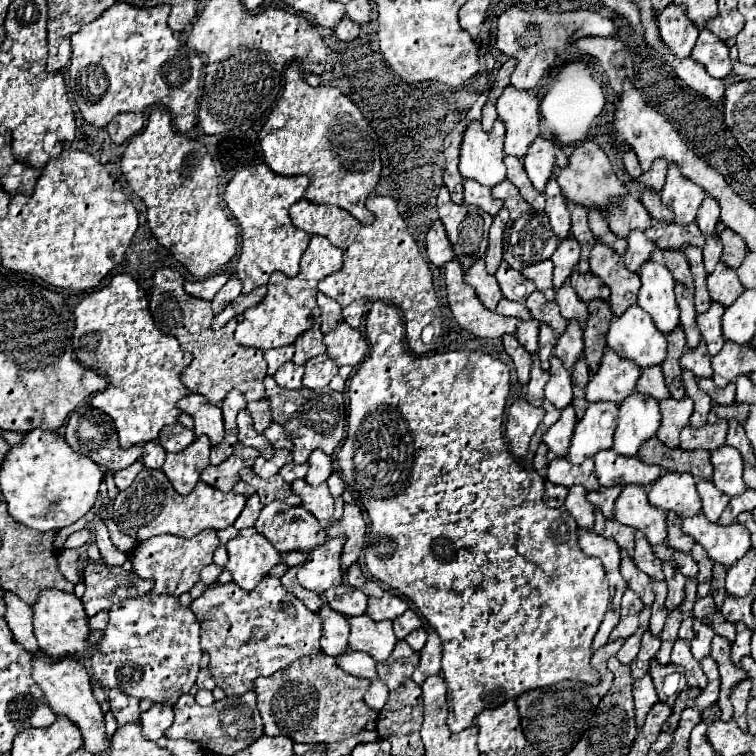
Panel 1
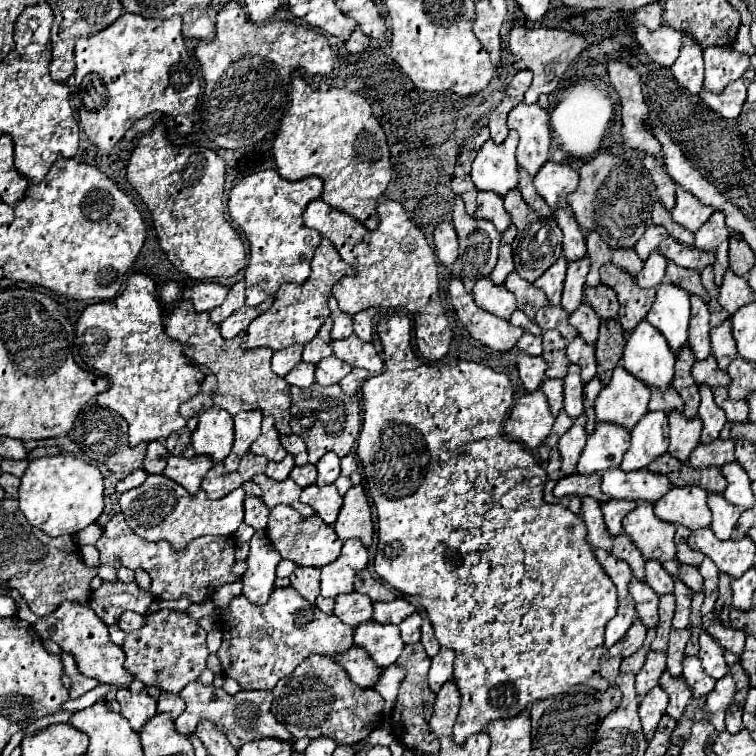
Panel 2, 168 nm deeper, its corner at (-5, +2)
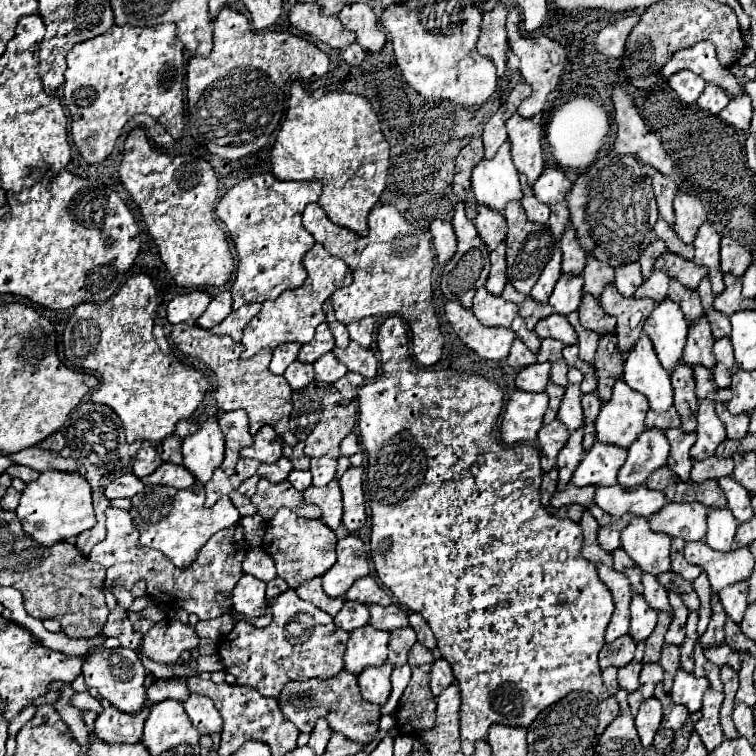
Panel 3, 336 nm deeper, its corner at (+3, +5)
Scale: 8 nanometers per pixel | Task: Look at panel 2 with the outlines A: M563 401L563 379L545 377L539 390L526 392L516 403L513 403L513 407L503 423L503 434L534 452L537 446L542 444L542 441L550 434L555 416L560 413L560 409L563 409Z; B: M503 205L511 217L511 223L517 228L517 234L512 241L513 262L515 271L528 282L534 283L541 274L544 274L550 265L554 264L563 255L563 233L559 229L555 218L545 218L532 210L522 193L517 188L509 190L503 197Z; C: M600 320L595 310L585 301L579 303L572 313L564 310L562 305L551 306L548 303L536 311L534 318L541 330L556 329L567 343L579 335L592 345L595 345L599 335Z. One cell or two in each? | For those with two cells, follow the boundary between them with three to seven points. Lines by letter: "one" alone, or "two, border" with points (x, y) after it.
A: two, border (540, 388), (546, 398), (549, 411), (554, 416)
B: one
C: two, border (569, 313), (567, 321), (579, 334)

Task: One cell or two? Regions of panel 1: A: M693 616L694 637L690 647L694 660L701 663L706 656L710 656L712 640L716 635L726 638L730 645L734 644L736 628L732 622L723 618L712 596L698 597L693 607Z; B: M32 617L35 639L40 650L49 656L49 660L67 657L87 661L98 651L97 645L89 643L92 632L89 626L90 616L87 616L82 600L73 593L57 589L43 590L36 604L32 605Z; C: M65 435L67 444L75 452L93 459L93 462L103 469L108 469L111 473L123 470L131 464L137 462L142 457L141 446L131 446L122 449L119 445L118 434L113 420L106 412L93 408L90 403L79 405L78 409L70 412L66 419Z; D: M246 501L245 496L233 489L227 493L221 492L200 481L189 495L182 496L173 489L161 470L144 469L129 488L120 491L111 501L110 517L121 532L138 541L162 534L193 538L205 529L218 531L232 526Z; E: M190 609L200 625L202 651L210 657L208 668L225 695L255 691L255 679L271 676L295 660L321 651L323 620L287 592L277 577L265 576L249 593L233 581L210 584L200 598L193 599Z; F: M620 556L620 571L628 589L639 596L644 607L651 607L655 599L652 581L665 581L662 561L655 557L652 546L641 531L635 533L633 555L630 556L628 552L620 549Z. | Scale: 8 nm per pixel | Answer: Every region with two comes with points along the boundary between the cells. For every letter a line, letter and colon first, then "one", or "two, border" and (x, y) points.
A: two, border (694, 619), (700, 619), (706, 623), (715, 635)
B: one
C: one
D: one
E: one
F: two, border (631, 556), (633, 562), (652, 580)

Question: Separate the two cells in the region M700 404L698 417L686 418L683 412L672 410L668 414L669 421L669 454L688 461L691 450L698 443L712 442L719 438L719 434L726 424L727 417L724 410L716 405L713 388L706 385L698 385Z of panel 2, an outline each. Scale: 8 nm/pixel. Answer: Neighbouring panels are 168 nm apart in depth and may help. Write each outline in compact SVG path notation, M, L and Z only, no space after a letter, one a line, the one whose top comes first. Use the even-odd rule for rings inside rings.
M698 385L698 391L701 397L698 417L703 422L700 443L708 443L715 438L719 438L719 434L726 424L727 417L724 410L716 405L713 388L706 385Z
M672 410L668 414L669 421L669 454L682 460L688 461L691 450L700 443L702 419L699 417L686 418L683 412Z

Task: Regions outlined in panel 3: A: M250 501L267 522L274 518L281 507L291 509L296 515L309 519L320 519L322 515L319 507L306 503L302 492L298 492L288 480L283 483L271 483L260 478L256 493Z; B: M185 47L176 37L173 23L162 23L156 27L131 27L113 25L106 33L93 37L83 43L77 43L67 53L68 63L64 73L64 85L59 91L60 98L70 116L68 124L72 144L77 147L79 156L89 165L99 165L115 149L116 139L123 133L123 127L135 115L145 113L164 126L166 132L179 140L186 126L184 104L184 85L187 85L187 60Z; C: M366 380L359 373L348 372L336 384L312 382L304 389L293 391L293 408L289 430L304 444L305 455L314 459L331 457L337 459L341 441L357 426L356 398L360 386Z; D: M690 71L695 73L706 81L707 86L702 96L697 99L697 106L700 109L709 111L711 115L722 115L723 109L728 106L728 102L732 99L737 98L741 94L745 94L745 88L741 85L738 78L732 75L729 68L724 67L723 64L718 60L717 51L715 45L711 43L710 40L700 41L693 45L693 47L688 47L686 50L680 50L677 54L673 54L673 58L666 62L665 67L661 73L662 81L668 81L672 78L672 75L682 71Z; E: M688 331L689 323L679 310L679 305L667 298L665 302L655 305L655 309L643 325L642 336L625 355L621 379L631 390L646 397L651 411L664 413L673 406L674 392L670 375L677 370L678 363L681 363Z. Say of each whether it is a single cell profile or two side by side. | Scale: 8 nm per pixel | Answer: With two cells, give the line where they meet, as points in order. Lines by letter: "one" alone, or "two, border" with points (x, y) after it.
A: one
B: one
C: two, border (334, 384), (333, 386), (344, 397), (355, 400)
D: two, border (707, 84), (716, 85), (731, 99)
E: two, border (643, 334), (650, 341), (654, 354), (662, 368), (669, 375)

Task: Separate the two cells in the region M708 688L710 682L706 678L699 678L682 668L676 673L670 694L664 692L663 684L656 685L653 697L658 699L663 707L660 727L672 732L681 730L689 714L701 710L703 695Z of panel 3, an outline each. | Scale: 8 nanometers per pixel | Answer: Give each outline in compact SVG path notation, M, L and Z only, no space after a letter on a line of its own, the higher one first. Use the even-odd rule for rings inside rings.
M681 668L676 673L669 695L674 703L693 714L701 710L703 695L708 688L710 682L706 678L699 678Z
M663 684L656 685L653 697L658 699L663 707L663 719L660 722L660 727L672 732L681 730L688 720L688 711L672 701L670 695L664 692Z

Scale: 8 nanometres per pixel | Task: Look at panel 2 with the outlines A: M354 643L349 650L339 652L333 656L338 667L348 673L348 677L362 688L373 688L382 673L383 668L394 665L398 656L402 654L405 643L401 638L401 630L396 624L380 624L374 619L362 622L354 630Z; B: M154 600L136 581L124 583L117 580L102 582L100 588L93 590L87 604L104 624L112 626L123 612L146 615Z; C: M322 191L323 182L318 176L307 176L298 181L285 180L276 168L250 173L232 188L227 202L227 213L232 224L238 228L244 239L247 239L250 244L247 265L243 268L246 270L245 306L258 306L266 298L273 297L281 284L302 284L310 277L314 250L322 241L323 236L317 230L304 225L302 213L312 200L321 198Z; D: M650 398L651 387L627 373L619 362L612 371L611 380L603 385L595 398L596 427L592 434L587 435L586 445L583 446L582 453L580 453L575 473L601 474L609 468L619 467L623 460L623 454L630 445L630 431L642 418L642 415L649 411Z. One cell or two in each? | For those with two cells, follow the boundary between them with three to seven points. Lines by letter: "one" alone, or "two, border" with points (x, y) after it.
A: two, border (354, 643), (356, 642), (381, 669)
B: one
C: one
D: two, border (596, 421), (619, 422), (629, 431)

